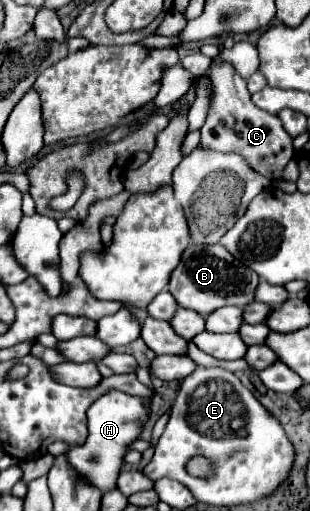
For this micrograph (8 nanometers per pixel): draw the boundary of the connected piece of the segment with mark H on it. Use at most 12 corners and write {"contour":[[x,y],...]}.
{"contour":[[109,390],[87,410],[87,440],[69,464],[107,494],[151,414]]}

